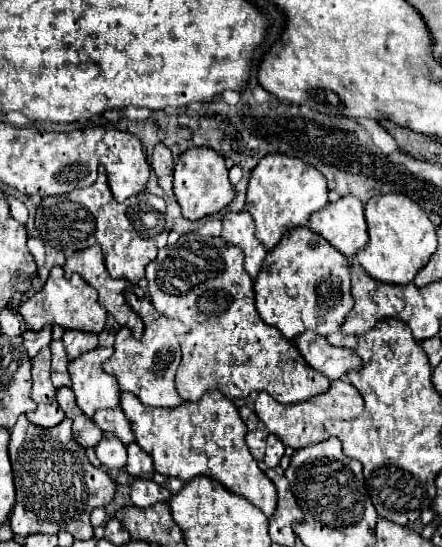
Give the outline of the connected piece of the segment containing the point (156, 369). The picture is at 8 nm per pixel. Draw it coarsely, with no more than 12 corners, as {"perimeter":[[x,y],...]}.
{"perimeter":[[148,299],[142,339],[116,333],[104,371],[146,405],[178,407],[182,323]]}

